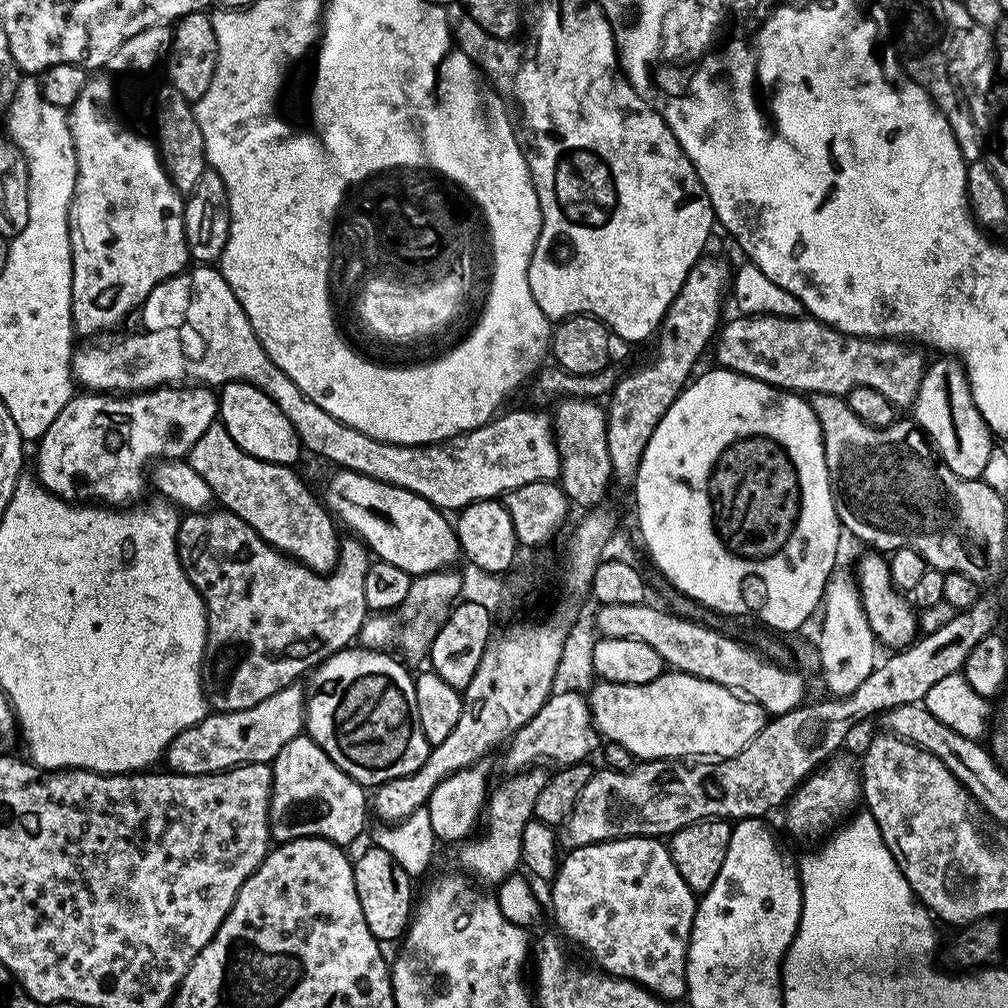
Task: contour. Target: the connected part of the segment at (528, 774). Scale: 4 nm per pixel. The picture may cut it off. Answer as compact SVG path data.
M533 766L509 775L505 784L500 784L497 788L495 785L489 791L486 807L482 812L482 831L475 838L465 840L457 847L460 848L456 852L456 860L460 863L457 864L459 871L485 885L499 886L503 880L508 879L513 870L521 867L522 834L534 818L534 801L538 799L542 786L546 786L548 781L549 773L543 772L544 770L543 767Z

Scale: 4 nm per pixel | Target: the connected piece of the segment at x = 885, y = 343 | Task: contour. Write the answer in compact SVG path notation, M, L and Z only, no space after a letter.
M740 314L735 318L737 320L729 324L727 321L714 337L717 368L761 380L786 392L847 397L848 392L858 386L870 386L870 390L878 390L878 394L887 398L897 410L911 409L915 405L916 391L926 371L926 359L925 353L911 343L848 336L807 314Z

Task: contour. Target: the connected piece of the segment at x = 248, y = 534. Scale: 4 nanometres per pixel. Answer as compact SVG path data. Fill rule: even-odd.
M216 511L189 512L181 519L176 531L176 553L182 562L182 570L186 574L186 578L190 578L194 590L198 590L198 594L204 600L204 609L208 615L208 637L204 647L204 666L202 669L207 703L218 712L237 712L238 710L246 710L250 706L258 706L258 702L270 698L270 694L282 690L287 684L297 683L301 679L299 676L304 671L305 675L316 665L323 664L334 653L349 647L359 637L360 627L364 625L364 621L370 615L370 609L366 602L366 570L370 563L370 553L364 547L364 541L359 538L341 539L340 559L336 561L336 567L327 574L321 574L310 570L306 565L293 560L292 557L285 556L276 548L272 548L254 529L246 526L246 522L242 522L242 518L238 518L233 512Z

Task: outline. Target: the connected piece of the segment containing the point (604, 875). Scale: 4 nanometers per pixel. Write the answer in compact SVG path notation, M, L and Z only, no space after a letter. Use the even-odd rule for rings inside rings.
M639 836L638 838L626 838L625 840L607 840L601 844L591 844L581 848L573 848L567 853L568 857L559 861L556 875L551 881L552 887L552 916L556 919L559 935L565 941L573 940L580 948L585 948L593 956L595 967L599 971L618 976L621 980L633 980L635 984L641 984L647 992L653 992L661 1000L675 1002L685 999L688 983L686 982L686 962L688 961L688 943L692 933L692 923L696 917L696 906L698 903L697 893L682 882L682 874L678 874L678 866L674 866L669 845L663 839L651 836Z

